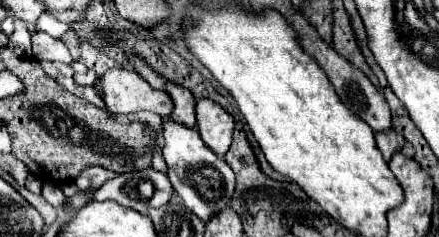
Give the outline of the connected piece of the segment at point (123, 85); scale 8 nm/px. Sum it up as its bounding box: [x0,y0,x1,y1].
[101,69,173,117]

